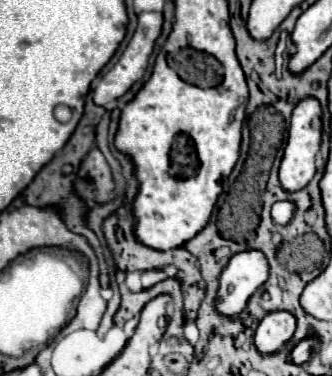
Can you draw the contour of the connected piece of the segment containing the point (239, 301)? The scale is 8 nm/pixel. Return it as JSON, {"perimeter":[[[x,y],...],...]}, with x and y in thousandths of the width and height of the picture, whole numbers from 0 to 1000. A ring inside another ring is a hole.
{"perimeter":[[[720,670],[672,713],[648,787],[648,830],[678,846],[720,840],[756,782],[804,745],[810,713],[786,670]]]}

